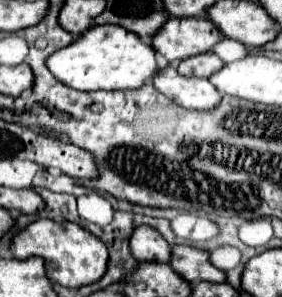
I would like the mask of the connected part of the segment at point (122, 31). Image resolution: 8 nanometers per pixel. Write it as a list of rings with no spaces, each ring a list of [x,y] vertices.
[[[95,25],[93,29],[89,29],[89,33],[83,33],[73,45],[53,53],[47,65],[61,83],[79,91],[139,89],[161,71],[157,65],[155,47],[141,41],[139,35],[119,25]]]

